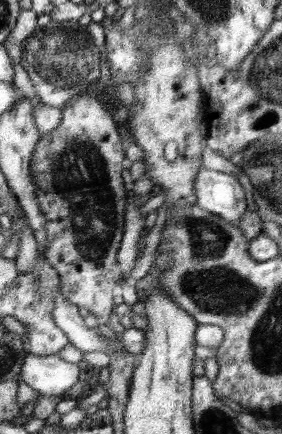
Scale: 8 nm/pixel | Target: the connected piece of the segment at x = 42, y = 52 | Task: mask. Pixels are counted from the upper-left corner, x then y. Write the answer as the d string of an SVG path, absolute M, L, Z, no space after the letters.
M61 25L58 28L37 28L24 44L24 58L22 64L33 81L35 93L46 105L65 108L73 97L87 91L87 88L100 78L101 52L93 42L87 30Z

